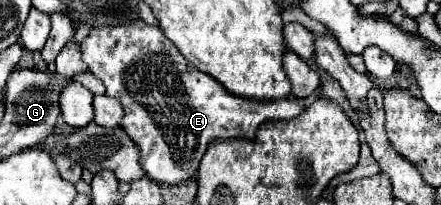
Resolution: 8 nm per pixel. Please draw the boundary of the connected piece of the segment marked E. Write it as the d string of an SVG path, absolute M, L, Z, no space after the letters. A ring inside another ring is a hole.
M142 19L130 21L122 27L102 27L90 31L90 35L82 43L82 59L88 69L106 85L106 95L122 103L122 129L140 149L140 165L144 169L144 175L150 181L166 187L182 185L188 179L194 179L200 159L204 157L210 143L226 139L254 141L256 131L264 121L290 121L306 109L304 99L252 101L226 93L226 89L210 75L190 65L158 27L146 25Z

